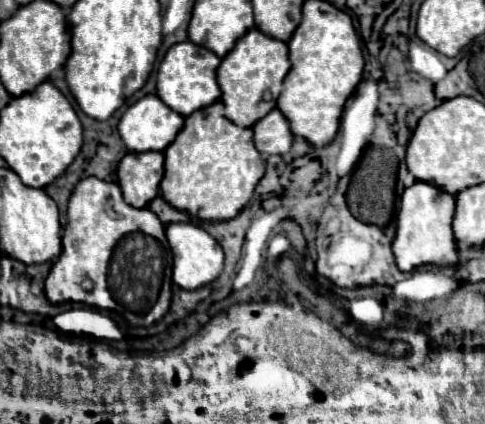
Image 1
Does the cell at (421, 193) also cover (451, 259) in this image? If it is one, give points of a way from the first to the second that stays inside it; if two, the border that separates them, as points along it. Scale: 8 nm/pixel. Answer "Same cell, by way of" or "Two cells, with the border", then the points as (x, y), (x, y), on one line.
Same cell, by way of (436, 226)

